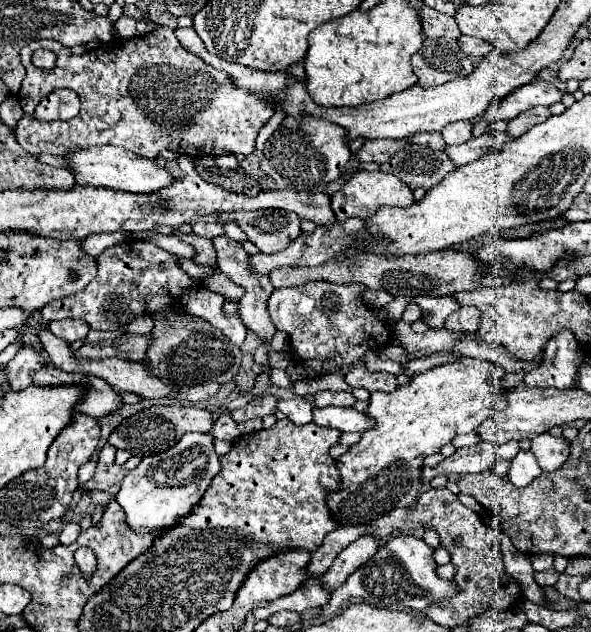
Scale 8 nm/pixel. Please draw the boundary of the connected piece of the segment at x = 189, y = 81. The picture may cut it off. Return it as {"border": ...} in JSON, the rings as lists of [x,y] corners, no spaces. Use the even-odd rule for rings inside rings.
{"border":[[[162,26],[152,34],[134,36],[128,40],[112,40],[108,44],[100,44],[96,50],[84,54],[72,54],[70,48],[60,46],[56,40],[34,40],[22,48],[22,64],[26,66],[26,78],[16,94],[18,102],[22,104],[24,118],[16,126],[16,140],[18,144],[30,154],[64,154],[68,150],[100,146],[100,144],[114,144],[132,150],[144,158],[156,158],[160,150],[172,150],[178,154],[188,156],[220,156],[220,154],[252,154],[254,140],[258,130],[272,118],[274,106],[266,98],[252,90],[240,90],[234,82],[224,74],[224,70],[216,70],[208,66],[196,54],[188,54],[180,42],[176,42],[176,34],[172,28]],[[38,48],[48,48],[56,52],[56,68],[54,70],[40,70],[32,64],[32,52]],[[56,88],[70,88],[78,92],[82,108],[80,114],[72,120],[58,120],[58,122],[38,122],[32,118],[34,104],[38,98],[48,96]]]}

